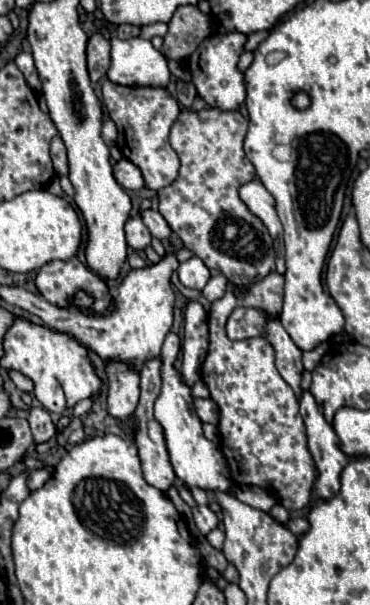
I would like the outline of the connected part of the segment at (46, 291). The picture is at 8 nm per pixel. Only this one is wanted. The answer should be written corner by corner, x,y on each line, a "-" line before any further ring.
77,258
53,260
45,264
37,272
35,284
39,294
47,302
61,308
71,306
71,298
79,288
83,288
85,292
91,292
95,302
91,310
85,310
89,316
101,316
111,300
107,284
99,276
95,276
85,264
81,264

